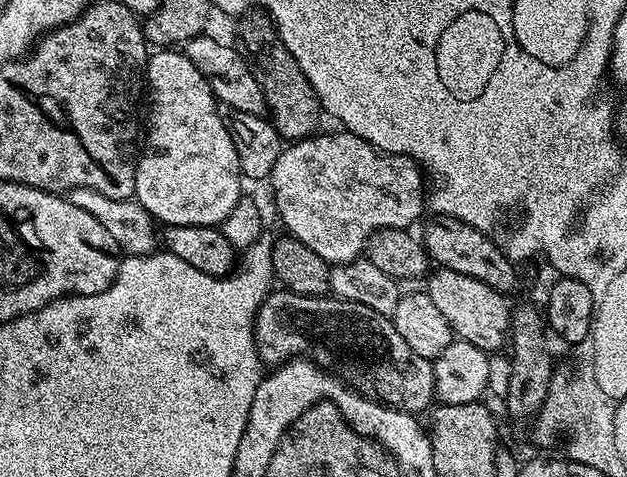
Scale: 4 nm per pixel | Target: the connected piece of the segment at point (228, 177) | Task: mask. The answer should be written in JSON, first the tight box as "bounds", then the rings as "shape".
{"bounds":[134,48,244,226],"shape":[[[163,48],[161,51],[154,51],[149,54],[146,63],[146,72],[144,74],[145,84],[148,86],[148,105],[150,101],[150,134],[144,137],[144,152],[138,159],[138,170],[136,171],[136,187],[134,188],[134,197],[137,202],[143,206],[154,218],[155,222],[163,226],[168,225],[213,225],[221,226],[222,222],[228,219],[231,211],[236,207],[239,198],[243,196],[242,184],[244,178],[238,171],[238,156],[236,147],[232,143],[229,124],[218,114],[220,110],[219,102],[211,91],[209,83],[196,71],[196,63],[186,57],[185,52],[177,48]]]}

